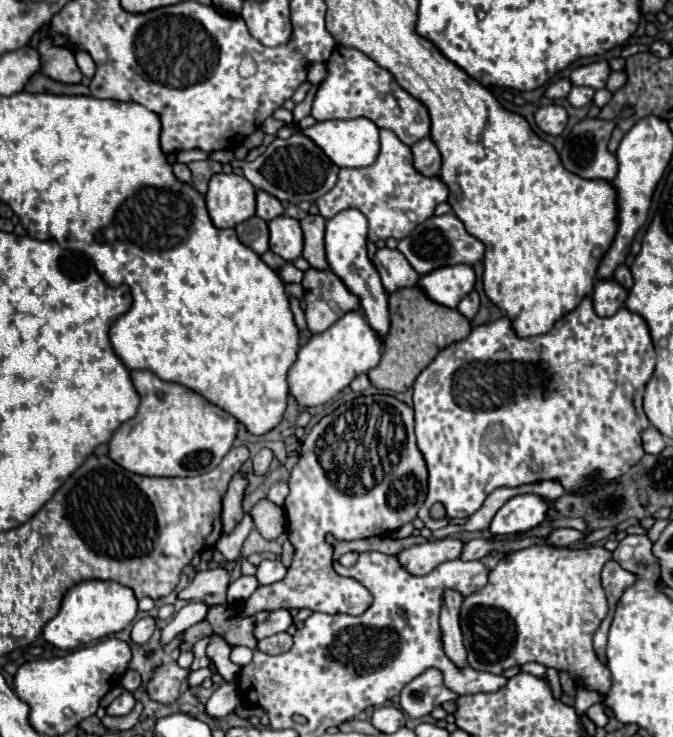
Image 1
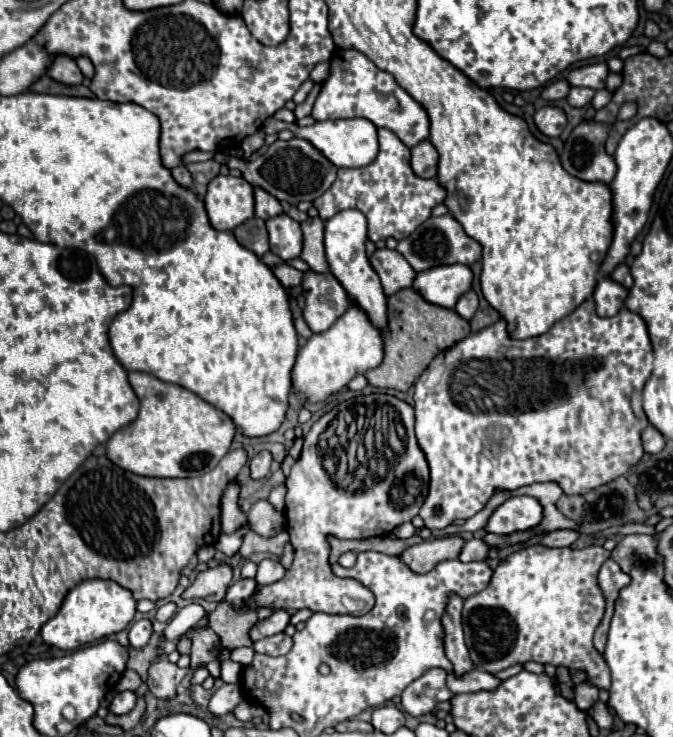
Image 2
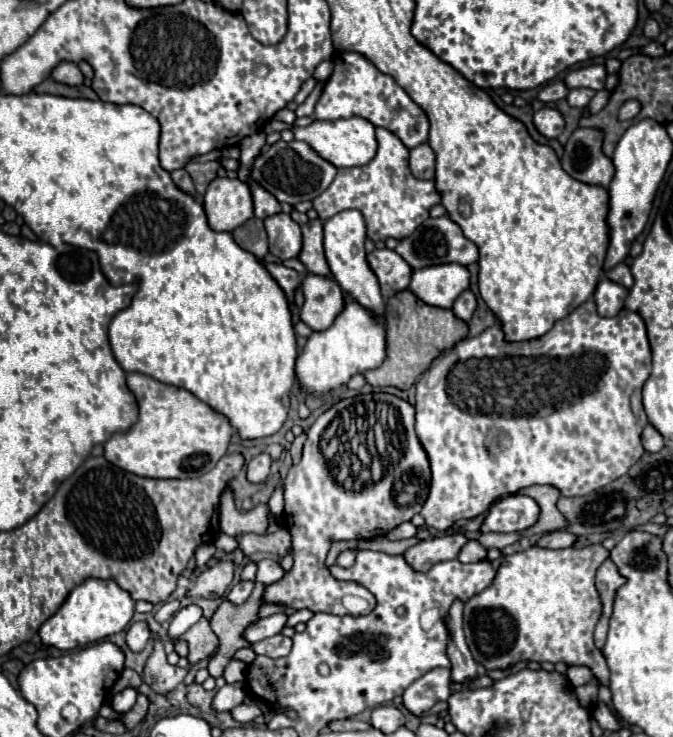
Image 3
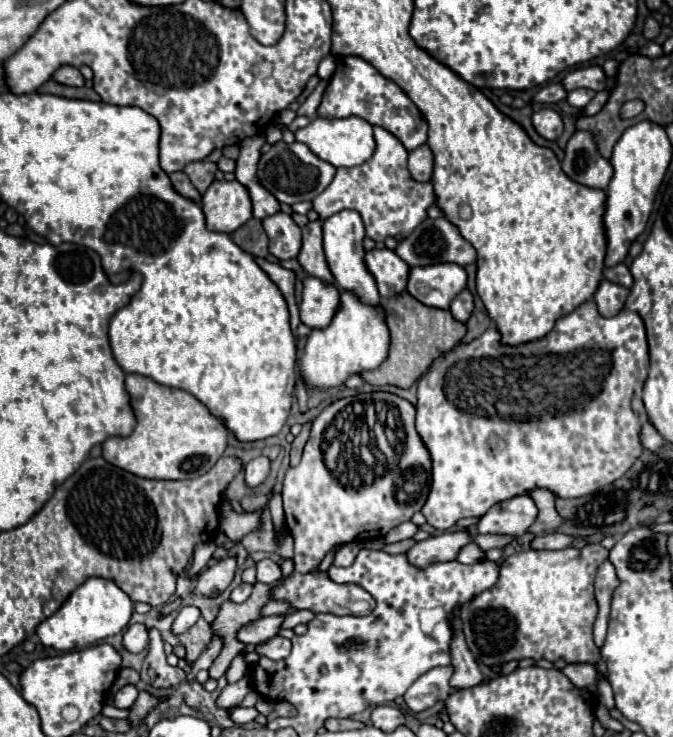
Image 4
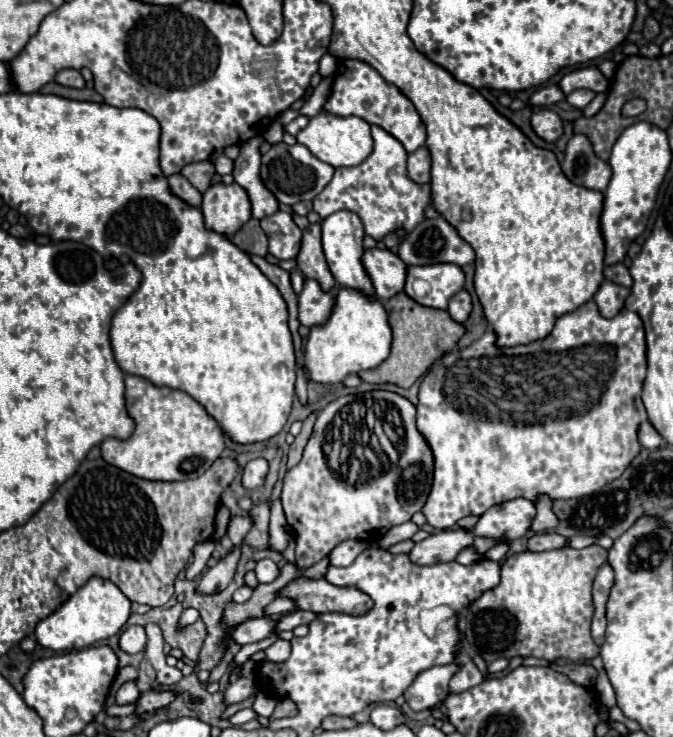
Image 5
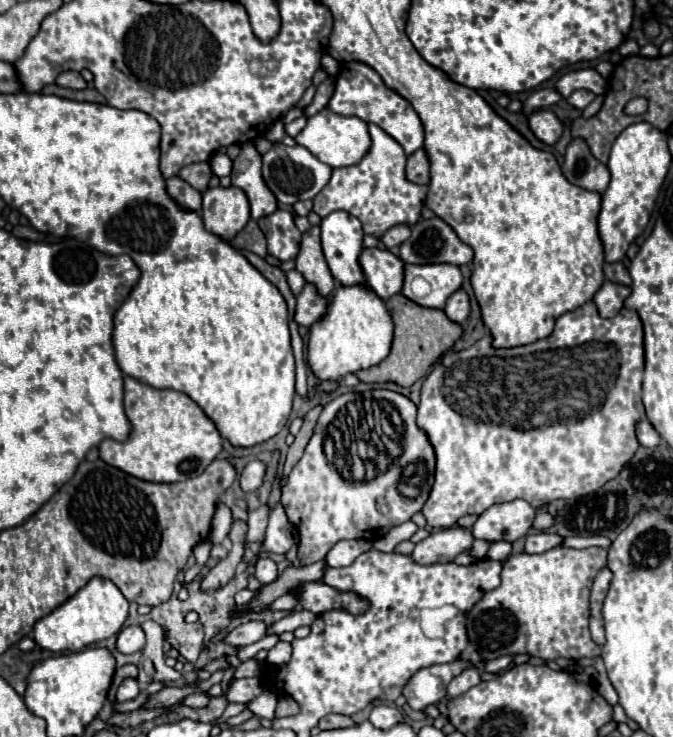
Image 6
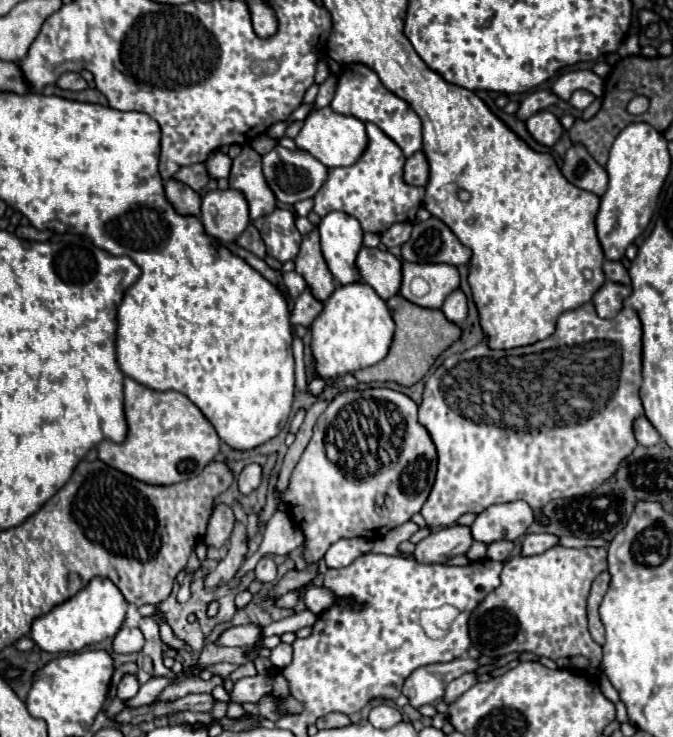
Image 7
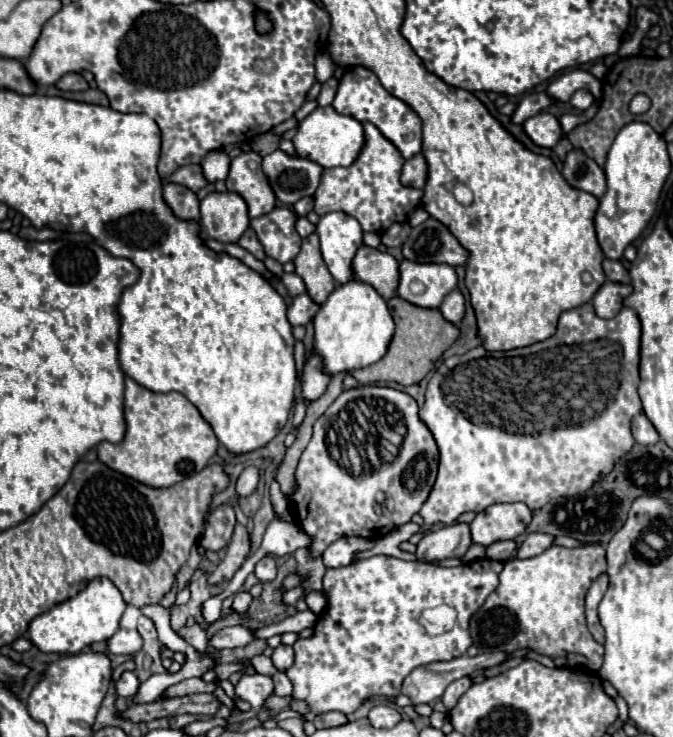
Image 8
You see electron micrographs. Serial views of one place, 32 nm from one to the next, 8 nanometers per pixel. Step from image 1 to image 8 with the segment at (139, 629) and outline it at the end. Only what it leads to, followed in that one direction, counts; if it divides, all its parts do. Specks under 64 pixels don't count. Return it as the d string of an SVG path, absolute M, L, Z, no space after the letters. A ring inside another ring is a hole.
M120 628L110 640L108 640L108 652L110 654L136 654L142 648L142 638L136 630Z

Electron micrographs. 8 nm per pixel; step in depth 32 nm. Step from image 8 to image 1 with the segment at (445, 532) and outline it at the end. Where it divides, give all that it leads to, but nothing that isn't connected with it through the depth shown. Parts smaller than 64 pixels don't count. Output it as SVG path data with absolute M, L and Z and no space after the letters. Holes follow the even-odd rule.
M442 538L442 540L428 540L424 544L406 548L398 554L400 564L408 568L408 572L422 576L432 572L438 564L446 560L456 560L462 552L462 540L458 538Z

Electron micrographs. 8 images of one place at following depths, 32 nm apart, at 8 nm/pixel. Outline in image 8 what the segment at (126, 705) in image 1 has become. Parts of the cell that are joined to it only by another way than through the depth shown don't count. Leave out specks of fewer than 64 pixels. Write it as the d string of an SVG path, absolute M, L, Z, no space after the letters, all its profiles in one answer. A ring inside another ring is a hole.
M126 670L120 676L120 680L116 682L116 692L118 692L118 696L134 696L138 692L138 686L140 686L138 676L134 672Z

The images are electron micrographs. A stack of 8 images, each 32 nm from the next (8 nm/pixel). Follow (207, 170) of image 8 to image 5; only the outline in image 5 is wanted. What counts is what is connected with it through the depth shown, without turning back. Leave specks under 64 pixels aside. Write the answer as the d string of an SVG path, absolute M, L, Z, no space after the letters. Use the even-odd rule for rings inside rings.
M220 154L220 156L214 160L214 168L216 168L216 172L218 172L220 176L230 174L230 172L232 172L232 166L234 166L234 162L232 162L228 156L224 156L224 154Z

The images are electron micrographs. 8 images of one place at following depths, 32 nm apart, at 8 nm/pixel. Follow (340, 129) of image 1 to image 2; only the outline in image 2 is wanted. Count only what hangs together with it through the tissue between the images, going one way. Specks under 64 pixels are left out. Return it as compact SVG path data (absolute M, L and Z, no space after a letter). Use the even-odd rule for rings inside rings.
M274 117L268 118L263 126L263 131L267 134L275 134L283 129L294 132L296 138L308 140L318 152L322 152L334 166L338 168L358 168L366 166L376 158L378 152L378 138L376 138L376 126L366 120L366 118L350 118L350 120L324 120L324 122L314 122L312 126L300 127L296 123L288 124L276 120Z

